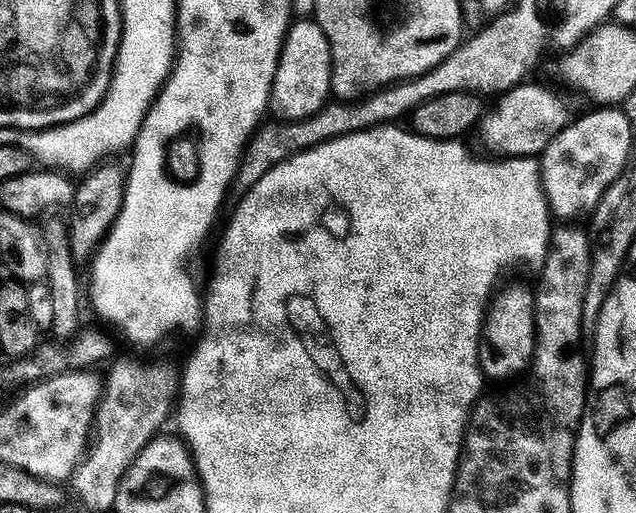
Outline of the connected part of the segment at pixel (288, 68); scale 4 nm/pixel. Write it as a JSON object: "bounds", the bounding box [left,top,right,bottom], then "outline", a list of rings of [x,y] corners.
{"bounds":[270,21,333,122],"outline":[[[295,21],[282,46],[282,59],[278,62],[274,87],[270,93],[273,117],[284,122],[299,122],[320,113],[332,94],[333,65],[330,45],[317,21]]]}

